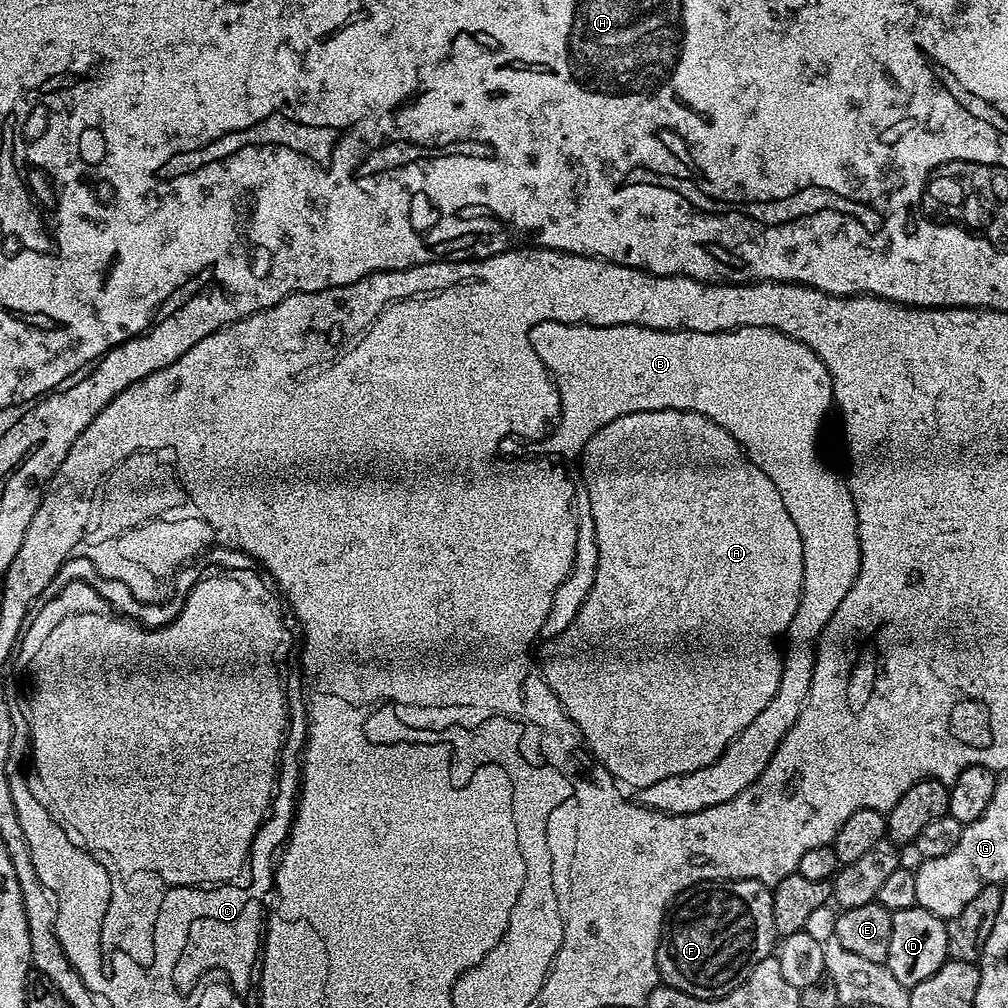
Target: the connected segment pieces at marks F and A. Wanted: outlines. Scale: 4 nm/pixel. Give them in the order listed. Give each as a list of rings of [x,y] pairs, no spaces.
[[[709,880],[687,888],[672,903],[656,951],[656,965],[667,987],[713,1000],[742,986],[750,978],[750,970],[762,958],[773,955],[777,940],[769,885],[757,880]]]
[[[667,408],[614,418],[614,422],[602,426],[602,430],[586,442],[578,460],[580,472],[584,475],[582,484],[589,491],[593,510],[598,548],[597,574],[581,609],[566,630],[539,645],[538,667],[565,714],[578,726],[580,737],[597,764],[602,765],[621,785],[629,784],[633,790],[639,790],[654,786],[654,782],[662,782],[662,778],[674,778],[712,764],[728,749],[728,743],[737,740],[742,730],[746,730],[746,726],[750,726],[750,722],[766,710],[766,702],[774,698],[782,659],[781,645],[776,643],[779,640],[781,643],[787,633],[804,589],[802,538],[798,538],[798,526],[794,526],[790,514],[786,514],[782,494],[778,494],[774,482],[770,482],[770,478],[766,478],[766,474],[750,462],[747,452],[729,432],[697,412]]]

